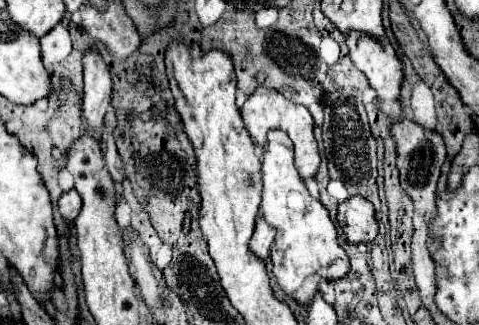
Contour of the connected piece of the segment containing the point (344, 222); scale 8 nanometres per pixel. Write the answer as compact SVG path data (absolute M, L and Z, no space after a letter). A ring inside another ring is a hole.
M350 196L338 204L338 224L348 242L372 242L378 234L372 204L362 196Z

